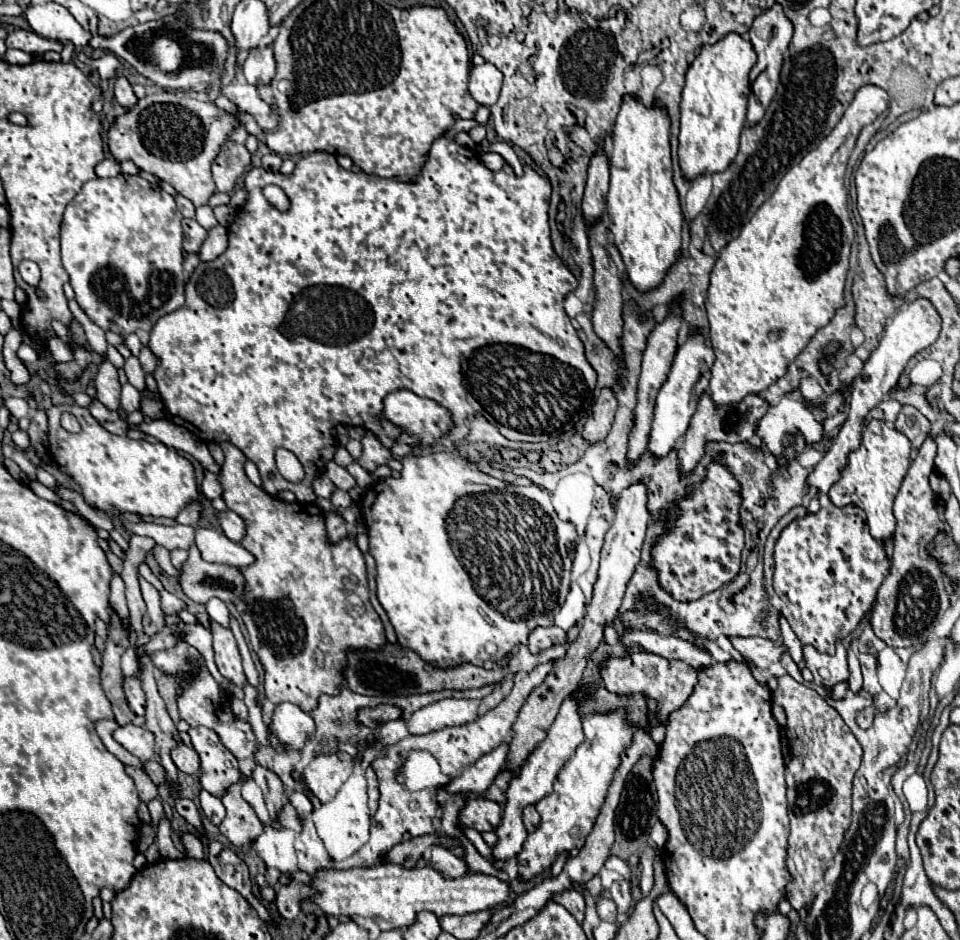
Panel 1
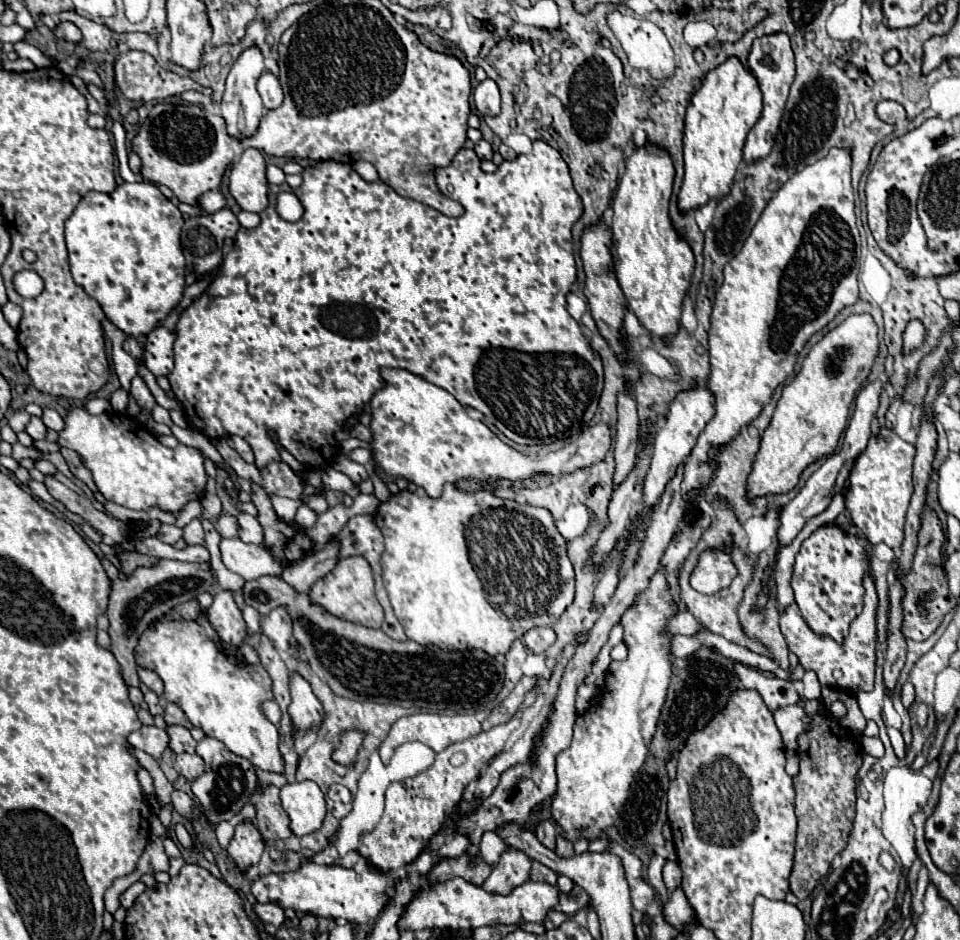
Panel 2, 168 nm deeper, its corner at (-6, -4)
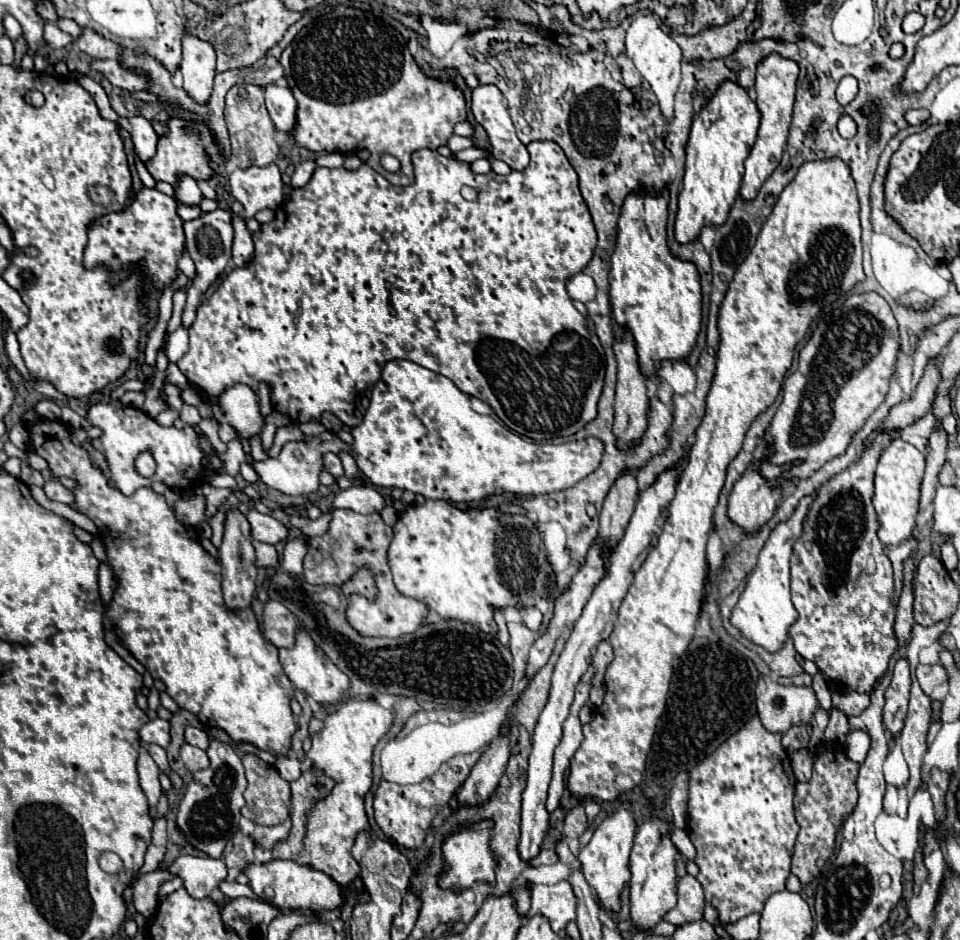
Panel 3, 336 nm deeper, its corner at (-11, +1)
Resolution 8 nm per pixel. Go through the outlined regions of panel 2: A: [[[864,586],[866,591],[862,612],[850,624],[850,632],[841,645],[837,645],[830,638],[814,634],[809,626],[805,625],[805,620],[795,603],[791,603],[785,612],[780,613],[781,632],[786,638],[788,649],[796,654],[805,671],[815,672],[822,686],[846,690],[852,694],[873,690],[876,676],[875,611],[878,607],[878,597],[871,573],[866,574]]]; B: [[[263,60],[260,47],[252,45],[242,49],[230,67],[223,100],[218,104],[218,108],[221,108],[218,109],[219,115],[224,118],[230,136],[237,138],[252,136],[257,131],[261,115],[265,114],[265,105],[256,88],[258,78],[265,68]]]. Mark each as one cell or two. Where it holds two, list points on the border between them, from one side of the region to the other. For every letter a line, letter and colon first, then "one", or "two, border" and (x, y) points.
A: one
B: one

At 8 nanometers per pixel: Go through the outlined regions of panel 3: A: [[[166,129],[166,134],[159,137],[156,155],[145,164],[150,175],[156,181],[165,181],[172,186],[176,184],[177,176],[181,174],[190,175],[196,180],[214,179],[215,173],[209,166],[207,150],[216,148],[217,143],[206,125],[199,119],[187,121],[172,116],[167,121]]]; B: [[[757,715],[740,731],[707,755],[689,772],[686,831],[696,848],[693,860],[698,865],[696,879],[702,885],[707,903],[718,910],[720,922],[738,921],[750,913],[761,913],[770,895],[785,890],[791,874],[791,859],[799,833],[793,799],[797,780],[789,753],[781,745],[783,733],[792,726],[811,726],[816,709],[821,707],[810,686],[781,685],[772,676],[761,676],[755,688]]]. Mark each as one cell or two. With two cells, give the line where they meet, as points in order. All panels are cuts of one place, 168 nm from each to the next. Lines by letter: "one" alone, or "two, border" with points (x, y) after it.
A: one
B: two, border (757, 714), (758, 720), (767, 731), (782, 734)

